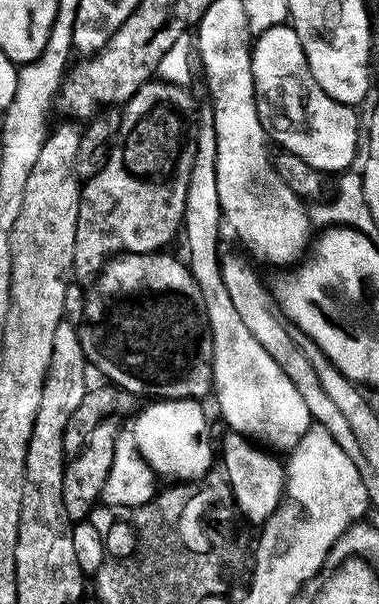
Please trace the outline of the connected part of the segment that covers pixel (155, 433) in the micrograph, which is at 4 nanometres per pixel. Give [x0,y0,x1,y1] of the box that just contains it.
[133,399,212,481]

